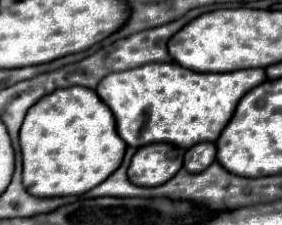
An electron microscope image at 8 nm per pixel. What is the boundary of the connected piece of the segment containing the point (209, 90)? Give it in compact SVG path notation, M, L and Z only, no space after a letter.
M150 63L106 75L98 83L96 93L114 113L118 133L126 145L144 147L164 141L190 149L198 141L214 143L228 125L238 101L262 81L266 81L264 69L201 73L184 69L178 63Z

